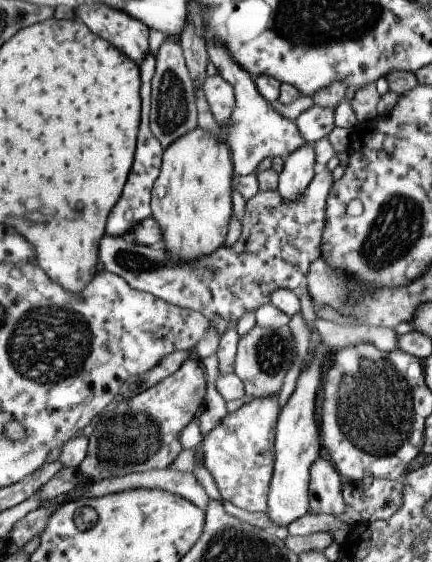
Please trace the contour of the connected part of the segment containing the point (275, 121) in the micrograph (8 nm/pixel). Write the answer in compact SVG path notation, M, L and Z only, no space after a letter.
M207 38L204 44L208 61L217 70L217 75L233 88L234 106L227 122L227 130L224 130L226 134L223 138L229 150L235 177L252 174L257 164L262 162L265 156L269 159L281 157L283 154L291 154L299 146L307 144L297 132L294 122L282 118L281 114L259 95L254 80L245 70L242 70L235 60L231 60L231 56L227 54L227 50L221 44L213 42L211 38Z

